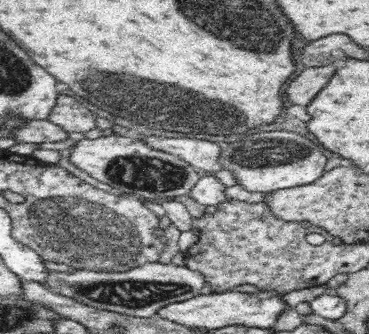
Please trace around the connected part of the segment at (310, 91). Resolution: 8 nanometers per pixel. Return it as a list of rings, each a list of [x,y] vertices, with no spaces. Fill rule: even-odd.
[[[319,67],[319,69],[303,69],[295,75],[289,85],[285,85],[285,97],[293,105],[309,105],[313,97],[323,89],[327,79],[331,79],[335,67]]]

